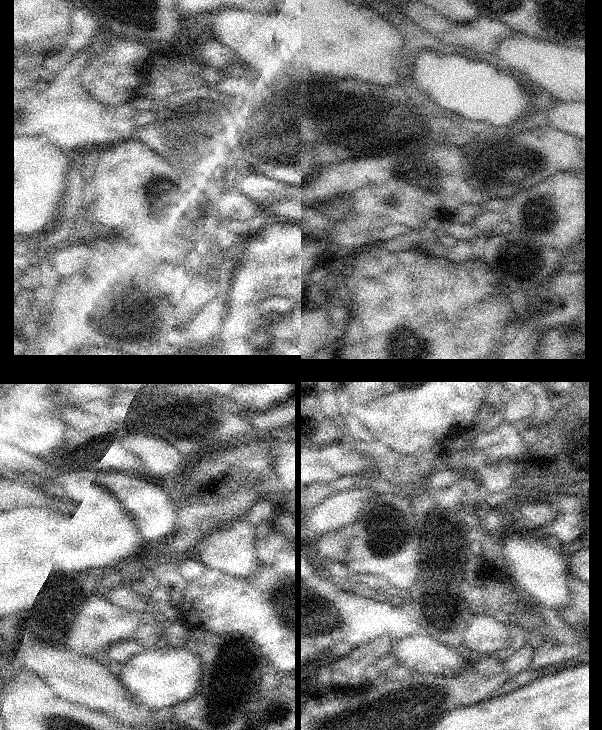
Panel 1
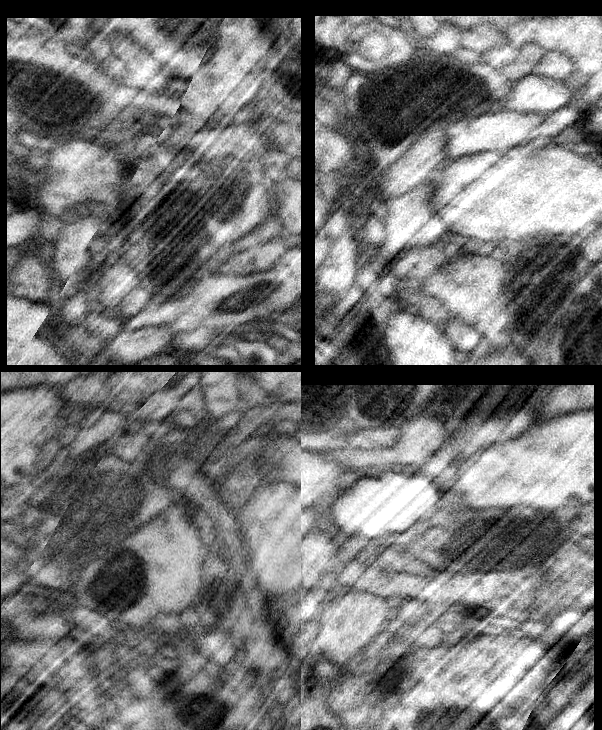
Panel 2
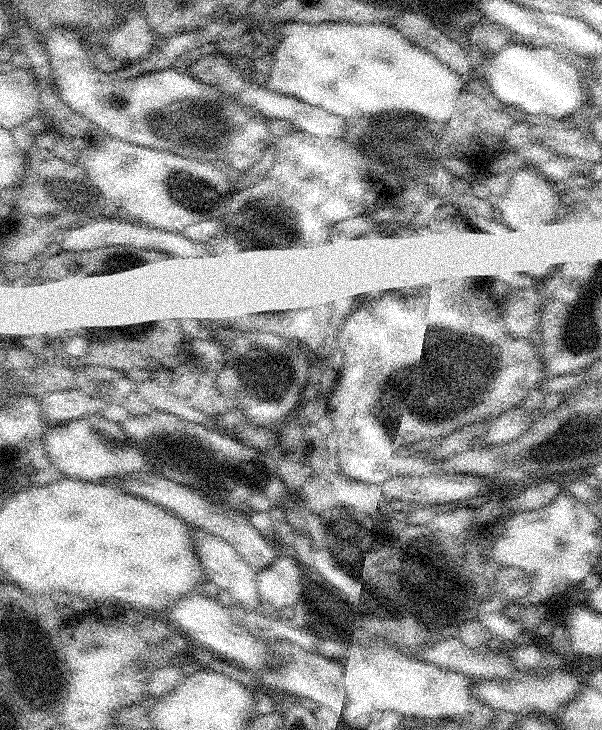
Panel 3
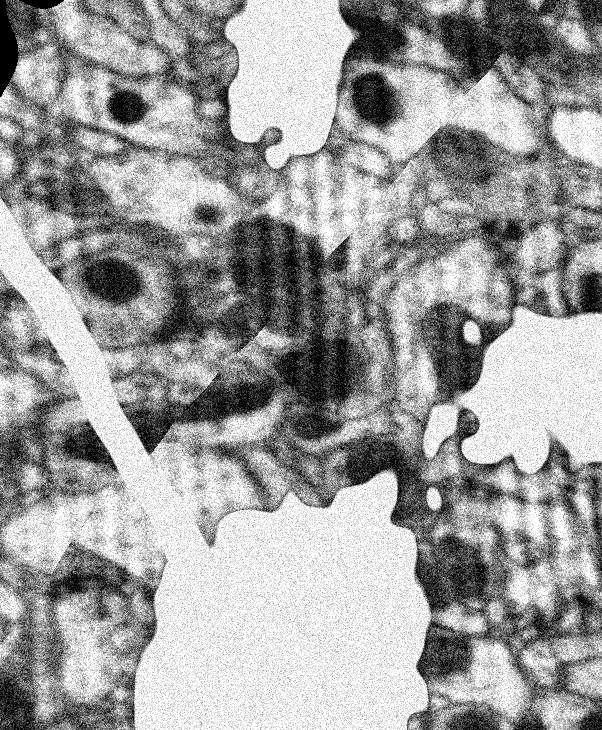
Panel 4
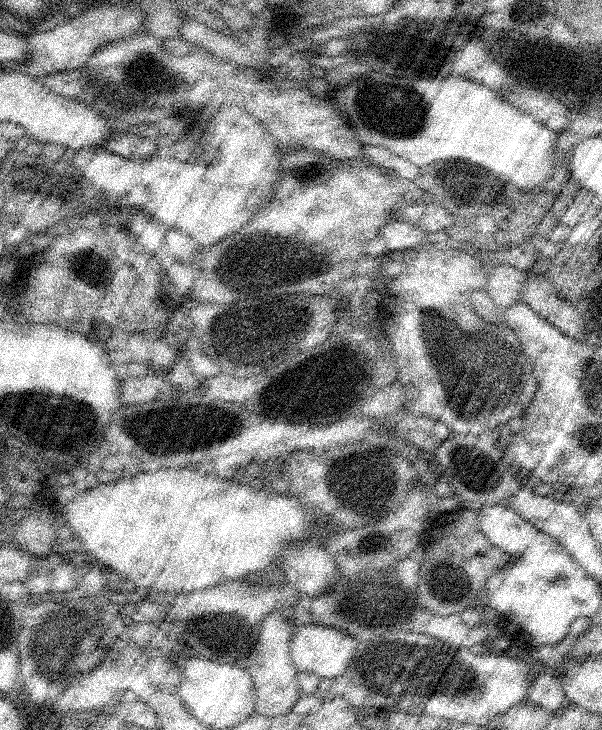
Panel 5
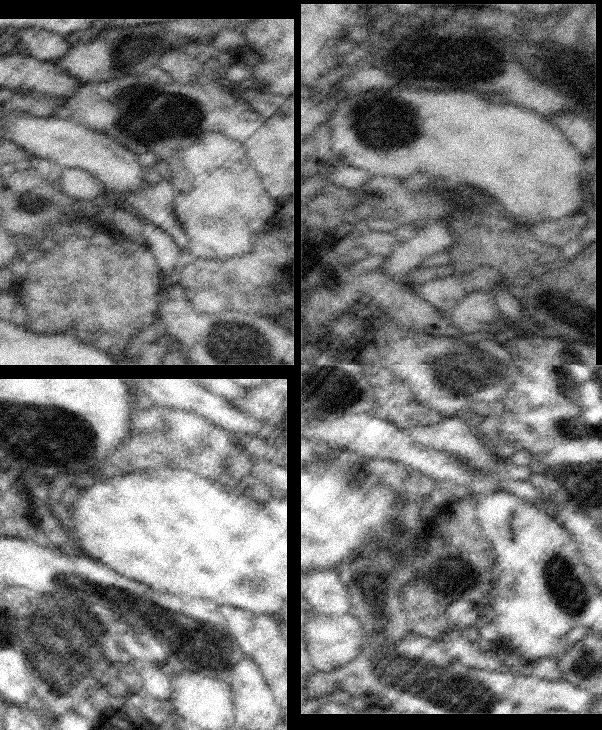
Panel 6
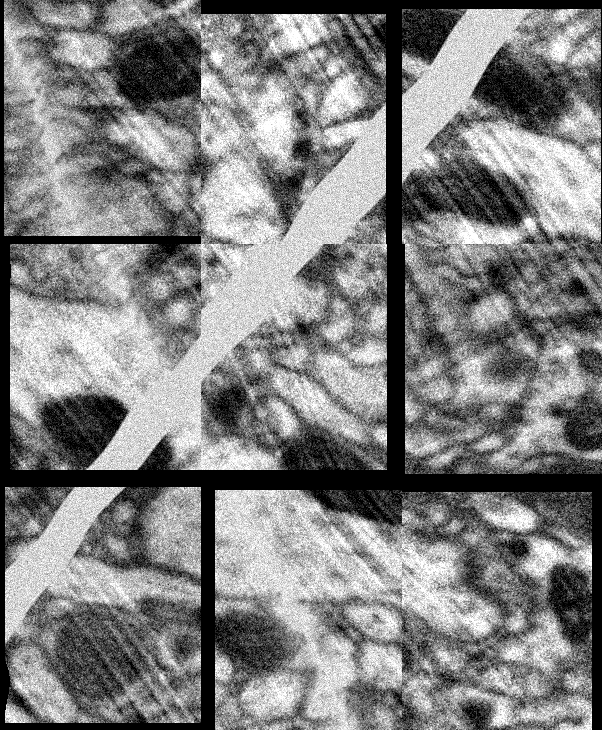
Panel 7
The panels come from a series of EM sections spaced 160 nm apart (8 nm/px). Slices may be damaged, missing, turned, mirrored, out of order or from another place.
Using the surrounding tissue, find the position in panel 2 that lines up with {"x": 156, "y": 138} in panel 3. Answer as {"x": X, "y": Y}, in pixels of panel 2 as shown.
{"x": 132, "y": 520}

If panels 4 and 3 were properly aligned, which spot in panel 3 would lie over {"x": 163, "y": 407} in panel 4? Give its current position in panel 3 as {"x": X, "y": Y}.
{"x": 162, "y": 427}

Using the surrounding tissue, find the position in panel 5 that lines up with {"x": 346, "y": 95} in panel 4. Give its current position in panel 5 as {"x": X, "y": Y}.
{"x": 344, "y": 98}

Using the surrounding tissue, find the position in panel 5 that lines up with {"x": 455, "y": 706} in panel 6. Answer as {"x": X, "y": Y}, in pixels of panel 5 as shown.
{"x": 462, "y": 699}

